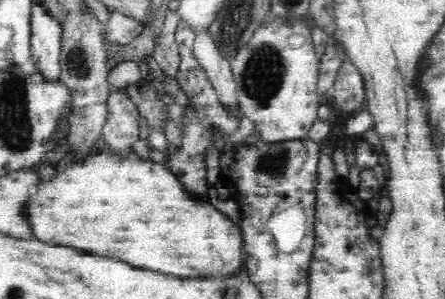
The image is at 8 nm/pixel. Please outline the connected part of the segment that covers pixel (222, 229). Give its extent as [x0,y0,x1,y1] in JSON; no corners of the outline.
[21,150,243,277]

